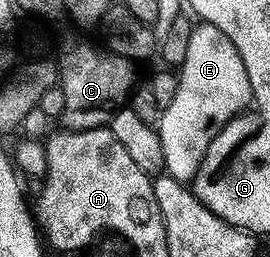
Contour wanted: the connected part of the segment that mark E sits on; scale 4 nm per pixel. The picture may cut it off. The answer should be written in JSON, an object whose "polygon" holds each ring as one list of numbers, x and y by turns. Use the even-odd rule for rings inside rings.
{"polygon":[[202,22,191,29,188,56,184,56,184,64,177,75,176,96,172,104,161,111,156,129,164,148,165,173,178,182,190,184,208,152,208,144,212,144,218,131,235,114,243,113,251,105,252,95,240,52,236,52,232,40,210,22]]}

